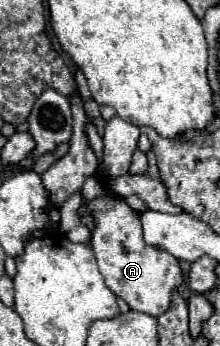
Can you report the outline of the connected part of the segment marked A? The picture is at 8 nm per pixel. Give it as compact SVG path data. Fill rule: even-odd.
M99 197L89 201L89 209L95 219L95 231L91 237L91 247L95 251L99 269L105 277L107 287L127 301L133 311L159 317L169 309L171 291L183 283L179 261L167 251L157 251L149 247L141 235L141 223L137 223L137 211L133 211L125 201L113 197Z

